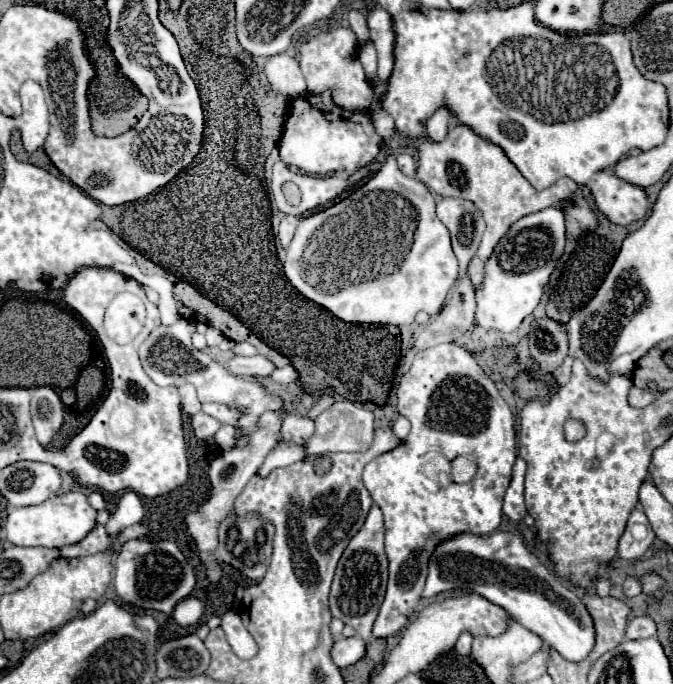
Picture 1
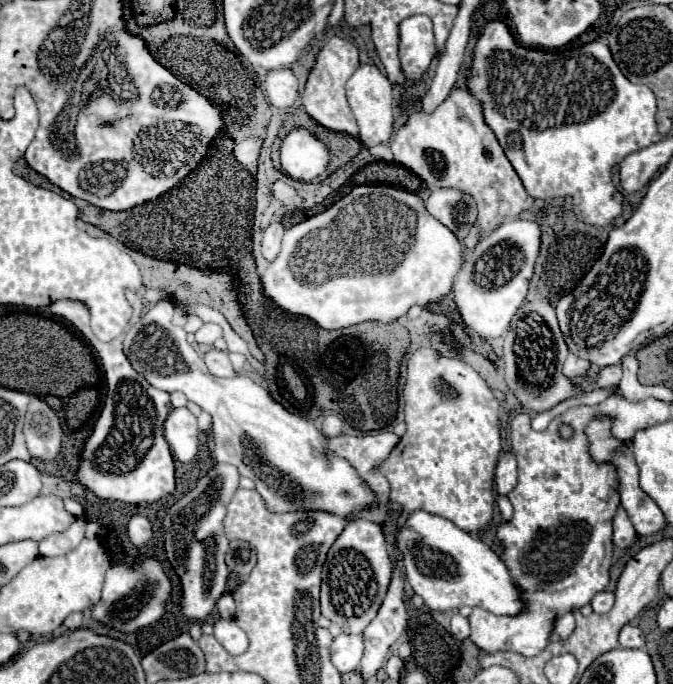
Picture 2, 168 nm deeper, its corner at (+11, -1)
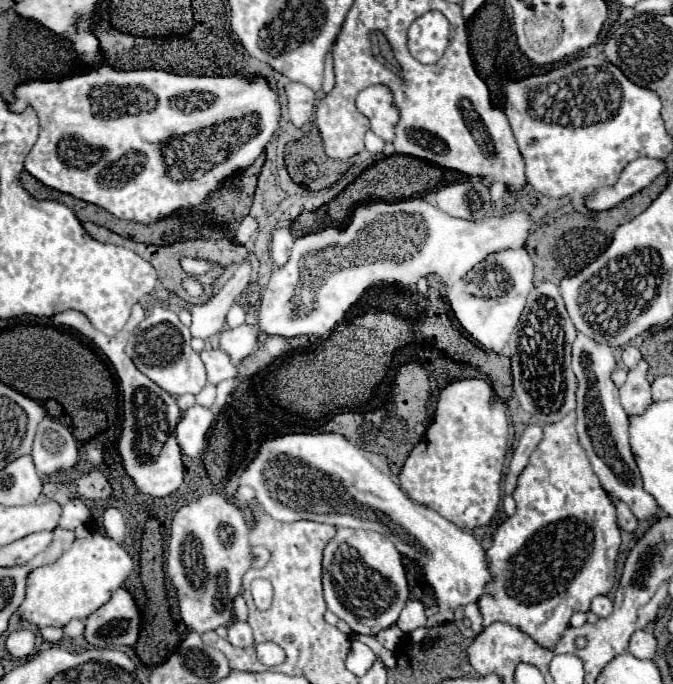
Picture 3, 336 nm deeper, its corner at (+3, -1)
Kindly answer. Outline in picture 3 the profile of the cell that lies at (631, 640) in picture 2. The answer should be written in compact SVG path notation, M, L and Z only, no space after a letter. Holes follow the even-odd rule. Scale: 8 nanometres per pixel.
M639 629L631 635L631 641L629 641L631 655L635 655L639 659L651 659L655 655L655 647L657 647L657 641L655 641L653 633Z

